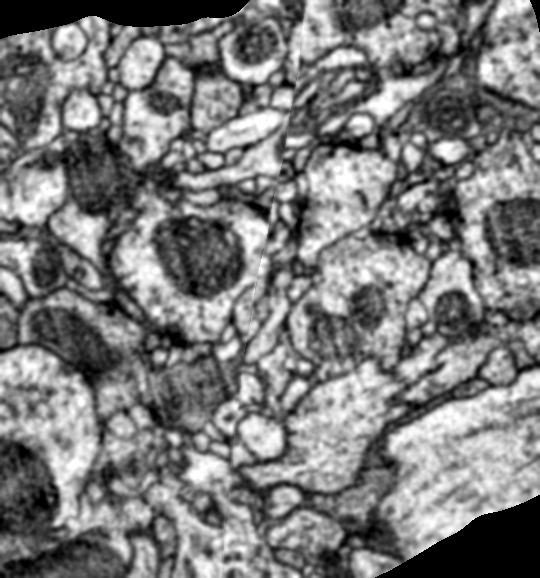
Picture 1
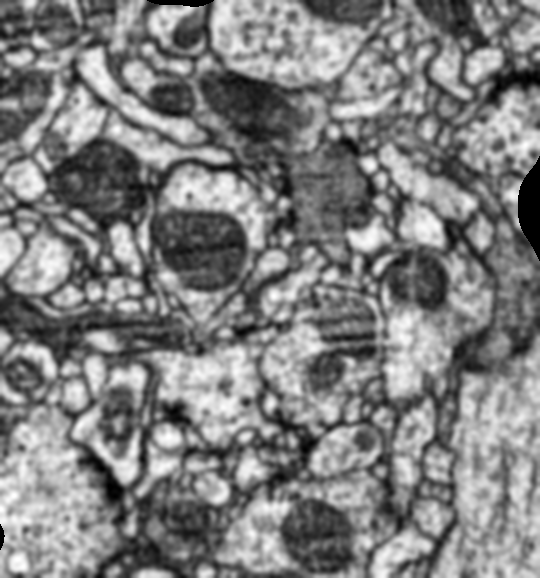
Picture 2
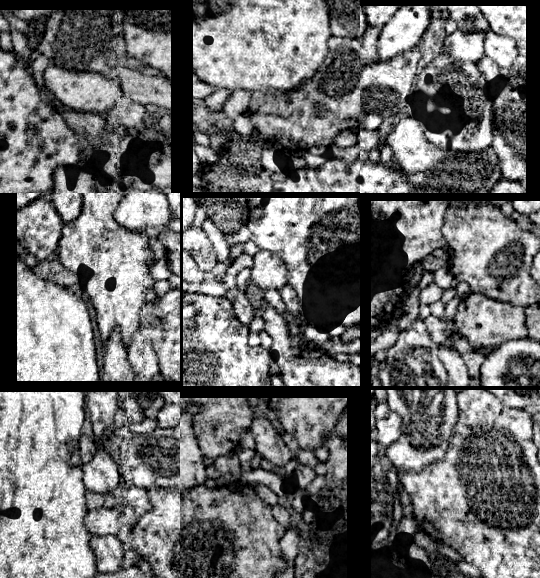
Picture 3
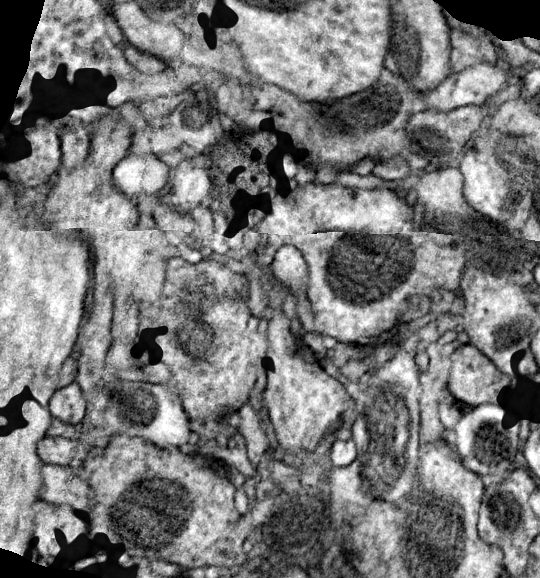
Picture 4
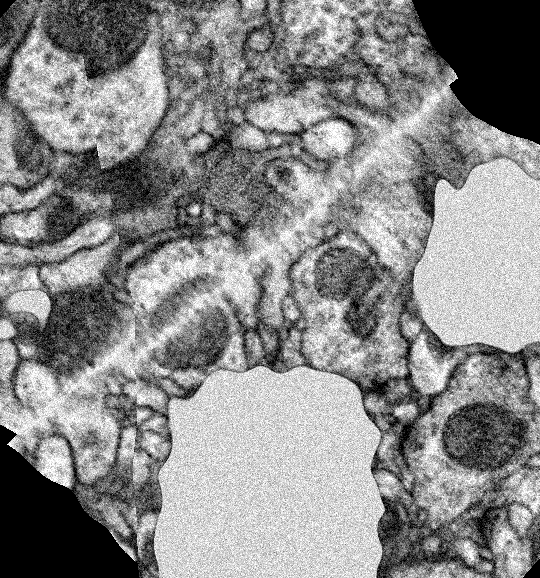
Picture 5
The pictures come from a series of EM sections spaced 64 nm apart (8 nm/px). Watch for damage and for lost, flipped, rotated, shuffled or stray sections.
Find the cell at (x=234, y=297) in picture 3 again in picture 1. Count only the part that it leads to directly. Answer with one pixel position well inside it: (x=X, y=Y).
(x=297, y=287)

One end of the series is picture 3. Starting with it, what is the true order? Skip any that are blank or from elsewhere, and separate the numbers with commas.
3, 4, 1, 5, 2

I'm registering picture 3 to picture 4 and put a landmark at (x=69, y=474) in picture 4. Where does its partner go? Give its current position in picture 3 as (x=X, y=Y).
(x=123, y=540)

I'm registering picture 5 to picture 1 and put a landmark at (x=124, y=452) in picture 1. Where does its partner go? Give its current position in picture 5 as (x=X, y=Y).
(x=193, y=104)

